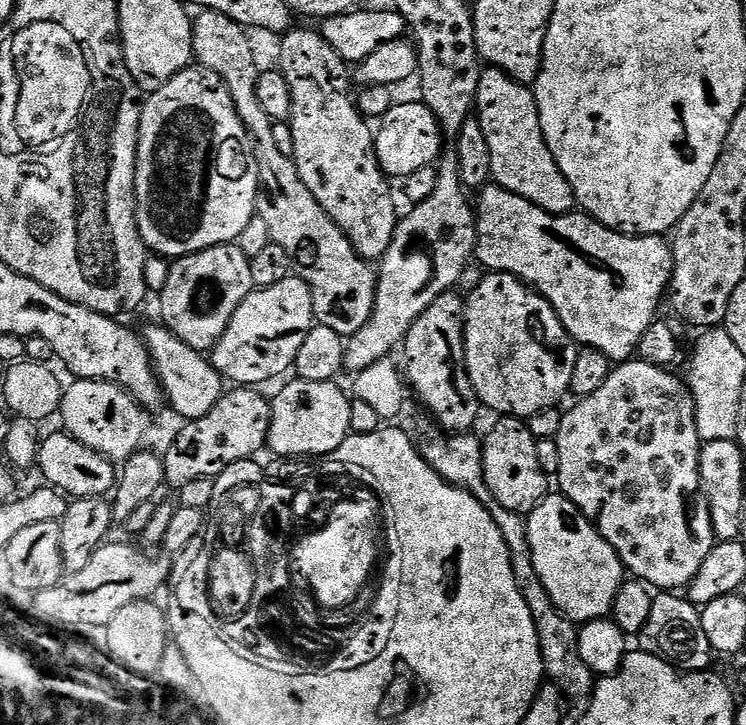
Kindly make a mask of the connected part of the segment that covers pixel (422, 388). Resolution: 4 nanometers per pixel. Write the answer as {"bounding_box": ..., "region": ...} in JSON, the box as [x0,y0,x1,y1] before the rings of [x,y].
{"bounding_box":[402,291,482,434],"region":[[[455,291],[443,292],[422,315],[412,323],[408,337],[404,339],[402,352],[408,355],[406,380],[420,395],[428,412],[448,434],[472,432],[476,419],[482,413],[482,405],[470,386],[468,371],[464,365],[464,310],[466,300]]]}

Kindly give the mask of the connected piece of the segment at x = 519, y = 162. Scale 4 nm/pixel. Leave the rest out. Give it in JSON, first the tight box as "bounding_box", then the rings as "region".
{"bounding_box":[474,67,577,216],"region":[[[485,67],[480,73],[474,112],[490,146],[495,183],[555,216],[566,216],[577,207],[570,182],[566,182],[562,170],[558,170],[558,162],[554,162],[554,154],[550,154],[550,146],[546,146],[536,93],[529,85],[518,83],[502,70]]]}

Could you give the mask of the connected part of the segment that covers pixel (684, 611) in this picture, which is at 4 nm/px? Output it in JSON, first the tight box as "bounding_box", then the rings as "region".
{"bounding_box":[638,594,714,672],"region":[[[656,594],[652,597],[650,619],[642,626],[638,637],[639,651],[662,658],[681,672],[702,672],[713,667],[714,653],[706,630],[702,630],[700,608],[680,594]]]}

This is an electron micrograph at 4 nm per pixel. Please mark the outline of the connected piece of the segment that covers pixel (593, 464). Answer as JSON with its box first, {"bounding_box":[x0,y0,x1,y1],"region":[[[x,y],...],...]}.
{"bounding_box":[555,358,718,590],"region":[[[633,358],[627,362],[620,362],[615,365],[606,378],[606,383],[594,390],[594,394],[579,397],[572,409],[567,409],[562,418],[562,426],[558,430],[555,441],[558,446],[558,474],[555,479],[560,483],[559,491],[585,518],[595,524],[596,529],[610,542],[610,546],[618,554],[618,558],[624,563],[625,569],[635,579],[651,586],[656,590],[684,590],[692,583],[694,574],[702,562],[706,562],[706,554],[716,547],[718,541],[714,534],[714,526],[708,509],[708,499],[704,497],[704,487],[700,481],[700,445],[702,443],[698,434],[698,422],[694,410],[694,398],[688,391],[687,383],[676,376],[671,376],[668,368],[659,368],[648,364],[645,360]]]}

